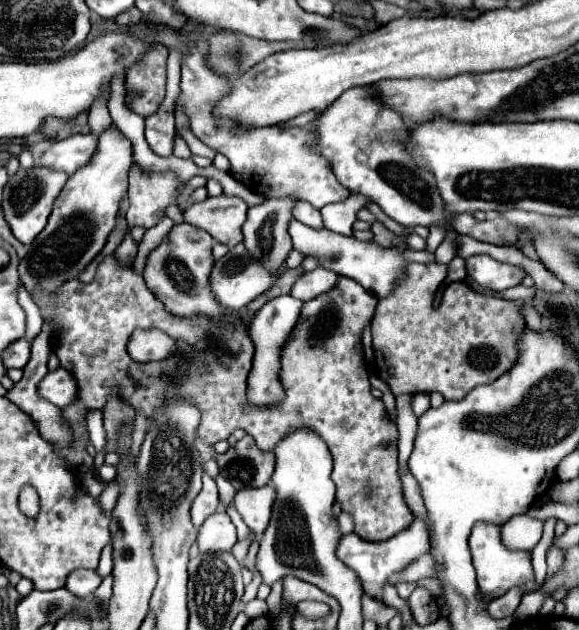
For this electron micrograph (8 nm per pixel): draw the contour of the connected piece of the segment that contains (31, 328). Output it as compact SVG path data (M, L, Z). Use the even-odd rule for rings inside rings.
M22 283L19 284L18 288L18 302L26 313L26 339L32 342L39 332L41 332L44 321L38 306L25 290Z

